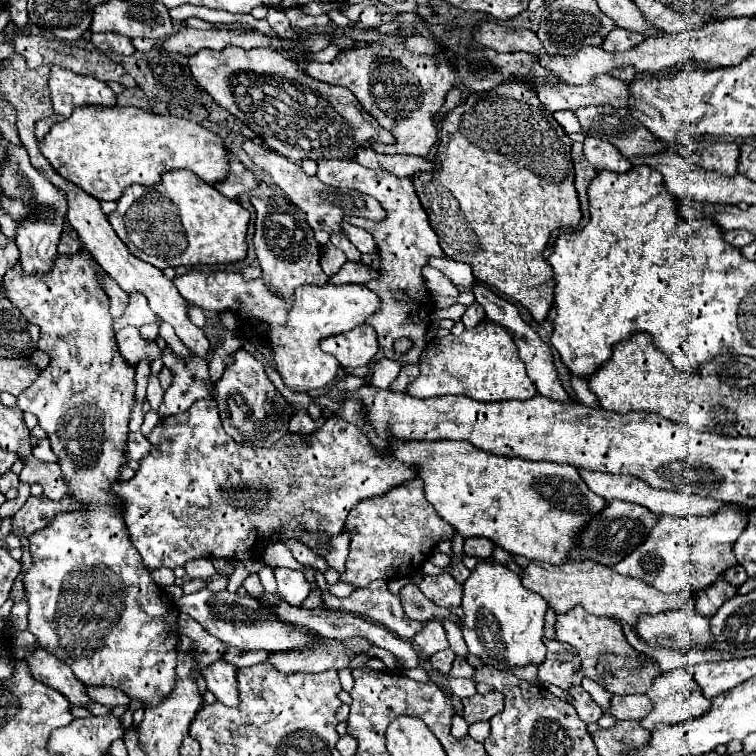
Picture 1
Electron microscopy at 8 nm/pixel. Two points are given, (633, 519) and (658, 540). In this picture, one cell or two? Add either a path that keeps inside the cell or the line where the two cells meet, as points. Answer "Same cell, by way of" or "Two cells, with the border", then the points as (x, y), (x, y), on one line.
Two cells, with the border (613, 567), (646, 542), (652, 528), (656, 525), (657, 515)

